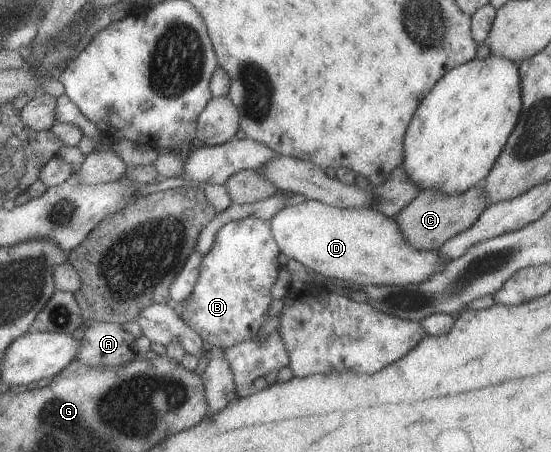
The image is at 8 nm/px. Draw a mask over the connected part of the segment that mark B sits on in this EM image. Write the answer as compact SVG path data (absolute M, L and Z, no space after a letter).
M250 215L240 221L226 223L216 237L212 251L204 256L202 273L194 287L192 295L188 298L184 318L186 323L213 347L223 350L234 347L242 341L252 340L258 335L260 329L270 319L270 305L272 305L272 287L280 279L281 247L272 231L271 220L265 220L256 215Z

